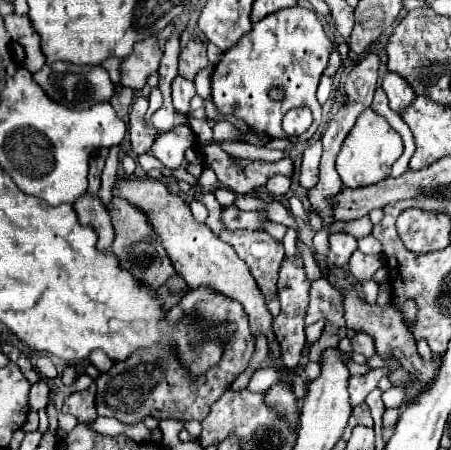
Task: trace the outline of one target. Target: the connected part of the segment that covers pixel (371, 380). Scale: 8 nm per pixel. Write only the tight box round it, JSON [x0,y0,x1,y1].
[349,357,393,407]

